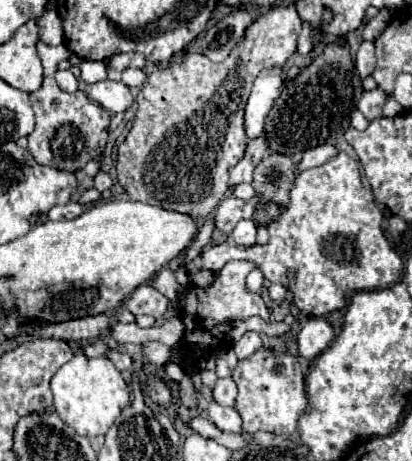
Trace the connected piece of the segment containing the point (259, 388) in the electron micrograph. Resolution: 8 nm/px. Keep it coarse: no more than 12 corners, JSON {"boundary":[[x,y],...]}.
{"boundary":[[295,356],[239,360],[243,432],[289,438],[305,412]]}

